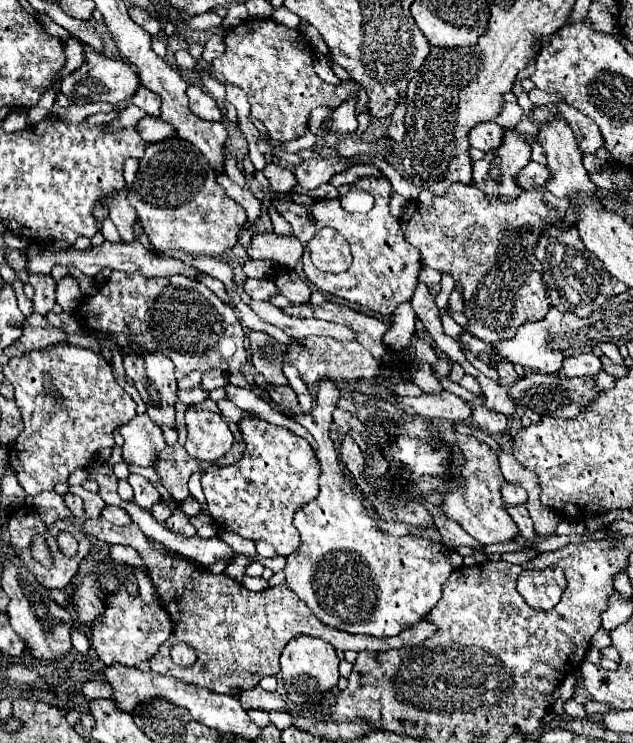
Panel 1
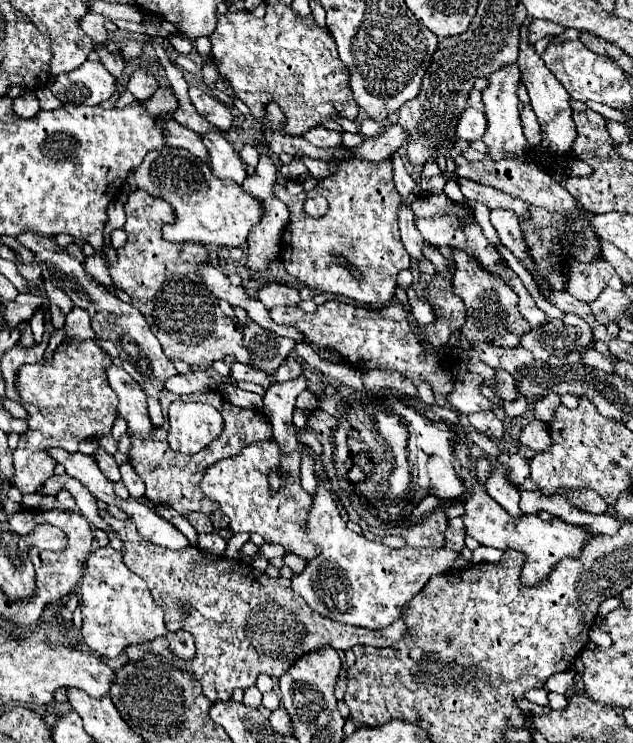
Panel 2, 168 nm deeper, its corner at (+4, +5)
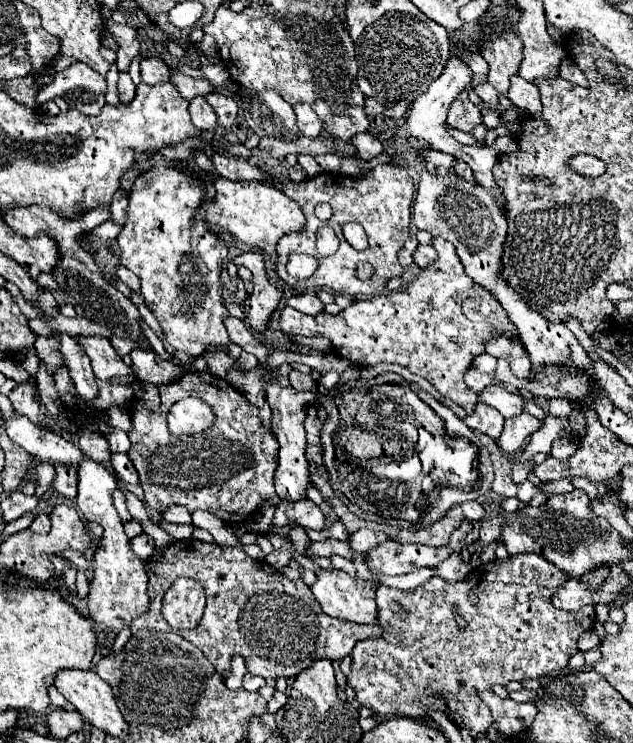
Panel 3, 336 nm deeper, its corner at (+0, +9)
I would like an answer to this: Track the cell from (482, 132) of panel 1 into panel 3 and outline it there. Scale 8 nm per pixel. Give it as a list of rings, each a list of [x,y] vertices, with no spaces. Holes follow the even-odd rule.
[[[452,101],[446,123],[464,133],[472,133],[482,123],[482,109],[472,101]]]

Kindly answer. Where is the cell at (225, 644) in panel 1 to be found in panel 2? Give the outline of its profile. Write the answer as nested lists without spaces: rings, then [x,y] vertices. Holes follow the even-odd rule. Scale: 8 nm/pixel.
[[[102,511],[102,519],[122,537],[124,563],[146,581],[154,601],[164,609],[166,629],[172,633],[186,629],[196,641],[196,655],[186,661],[186,665],[184,661],[170,657],[172,651],[166,637],[156,637],[142,645],[130,645],[130,649],[126,649],[128,659],[138,661],[150,651],[190,673],[194,669],[194,677],[202,683],[204,695],[212,701],[228,701],[236,687],[252,687],[260,673],[280,677],[290,665],[294,665],[294,661],[312,651],[324,647],[346,651],[354,645],[390,647],[406,633],[406,623],[402,623],[402,619],[386,629],[374,631],[330,621],[314,613],[306,601],[292,591],[290,581],[284,577],[272,579],[240,559],[212,555],[198,547],[172,551],[142,539],[132,521],[118,521],[106,511]],[[182,605],[188,609],[186,617],[180,617]]]

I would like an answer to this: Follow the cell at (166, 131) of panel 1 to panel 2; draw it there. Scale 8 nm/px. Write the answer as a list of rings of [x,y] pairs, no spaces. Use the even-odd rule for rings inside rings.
[[[174,119],[166,121],[164,129],[166,129],[166,143],[168,143],[170,147],[186,149],[186,151],[194,153],[194,157],[198,157],[198,159],[210,163],[210,161],[208,161],[206,147],[202,145],[202,139],[200,139],[198,133],[194,133],[194,131],[182,127],[182,125],[178,125]]]

